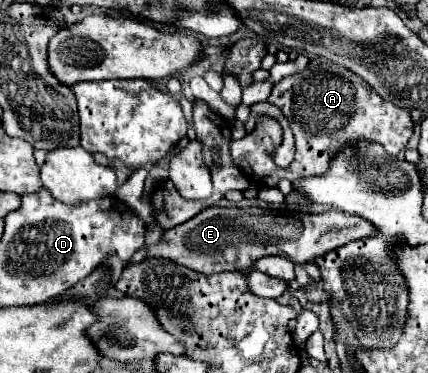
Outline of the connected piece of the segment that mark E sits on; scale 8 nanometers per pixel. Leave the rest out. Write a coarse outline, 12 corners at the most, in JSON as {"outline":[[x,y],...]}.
{"outline":[[211,206],[147,256],[201,274],[307,264],[379,232],[327,210]]}

